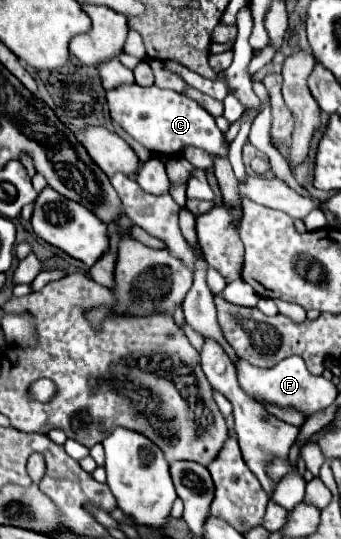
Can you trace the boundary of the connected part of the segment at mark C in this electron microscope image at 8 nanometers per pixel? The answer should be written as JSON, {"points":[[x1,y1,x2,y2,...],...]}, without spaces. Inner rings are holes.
{"points":[[120,84,112,90,106,90,106,100,112,120,154,154,178,156,186,146,202,148,214,158,228,154,228,144,224,140,224,134,218,130,214,118,186,94,160,90,158,86]]}

